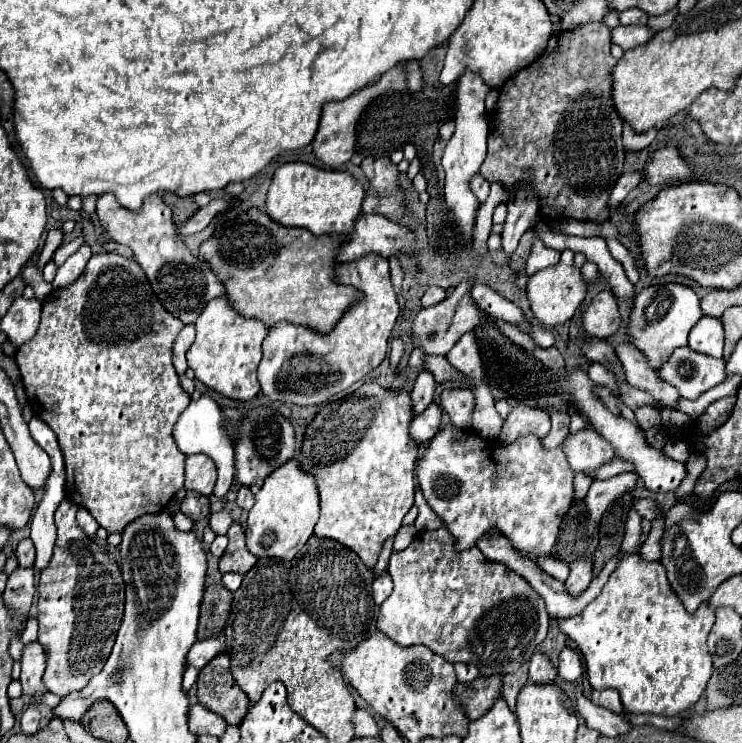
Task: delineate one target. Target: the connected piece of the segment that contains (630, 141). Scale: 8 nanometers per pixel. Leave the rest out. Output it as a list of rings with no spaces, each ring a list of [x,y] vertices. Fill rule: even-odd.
[[[624,127],[624,133],[622,133],[622,143],[624,143],[624,149],[626,151],[632,151],[632,153],[638,153],[642,149],[646,149],[656,137],[656,127],[648,129],[644,135],[636,135],[630,127]]]

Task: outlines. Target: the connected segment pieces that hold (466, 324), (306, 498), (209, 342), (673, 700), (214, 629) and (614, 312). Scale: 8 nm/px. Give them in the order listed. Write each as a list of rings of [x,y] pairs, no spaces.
[[[462,283],[444,301],[440,301],[438,305],[426,307],[416,315],[416,319],[412,323],[412,343],[414,343],[414,347],[422,349],[424,353],[446,355],[448,349],[452,349],[452,345],[456,343],[456,337],[460,337],[460,333],[466,333],[468,329],[482,325],[484,317],[488,317],[488,313],[484,313],[482,309],[476,309],[470,303],[468,285]]]
[[[290,459],[274,469],[266,477],[262,489],[256,493],[256,503],[248,515],[246,545],[256,557],[278,557],[290,561],[314,533],[318,515],[320,495],[316,477],[312,477],[312,473],[306,473],[296,459]]]
[[[226,297],[212,299],[200,313],[196,325],[196,341],[186,353],[188,367],[196,373],[196,379],[202,381],[212,391],[218,391],[224,397],[234,401],[252,401],[260,391],[256,369],[262,357],[262,341],[268,333],[262,321],[246,319],[240,315]]]
[[[638,553],[620,557],[618,567],[604,585],[602,593],[580,615],[558,619],[558,623],[560,631],[578,645],[586,661],[586,673],[592,689],[616,689],[624,711],[628,713],[670,717],[688,711],[700,699],[708,679],[712,677],[712,661],[706,639],[714,625],[714,609],[708,603],[702,603],[694,613],[688,613],[680,597],[672,591],[664,565],[660,561],[648,561]]]
[[[220,583],[206,587],[200,605],[200,623],[198,623],[200,641],[222,633],[230,613],[230,603],[232,603],[232,593],[224,589]]]
[[[600,291],[588,305],[582,321],[584,329],[598,339],[606,339],[614,335],[620,327],[620,313],[618,313],[618,303],[612,291]]]

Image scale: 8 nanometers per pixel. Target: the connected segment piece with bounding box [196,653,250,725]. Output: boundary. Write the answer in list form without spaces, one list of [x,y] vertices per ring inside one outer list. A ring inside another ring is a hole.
[[[218,653],[204,669],[200,669],[196,687],[198,703],[208,711],[224,717],[228,725],[238,725],[242,721],[250,701],[232,679],[226,653]]]

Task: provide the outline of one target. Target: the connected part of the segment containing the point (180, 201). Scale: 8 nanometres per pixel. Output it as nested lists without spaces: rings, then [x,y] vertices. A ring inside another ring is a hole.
[[[164,195],[166,197],[166,203],[172,207],[174,211],[174,223],[176,227],[182,227],[196,211],[198,211],[198,205],[194,203],[192,197],[176,197],[176,195]]]

